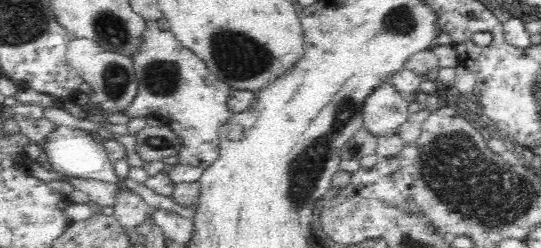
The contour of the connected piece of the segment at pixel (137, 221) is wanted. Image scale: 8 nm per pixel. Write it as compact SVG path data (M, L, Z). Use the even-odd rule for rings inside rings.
M118 191L113 216L126 231L136 231L148 222L149 208L143 198L134 191Z

